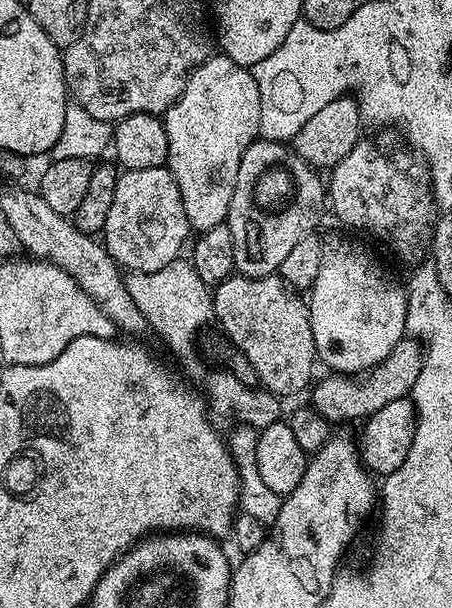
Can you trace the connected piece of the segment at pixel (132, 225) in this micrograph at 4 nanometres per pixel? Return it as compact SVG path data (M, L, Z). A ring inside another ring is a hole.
M167 166L156 169L123 170L116 181L116 197L108 221L100 233L108 253L127 272L156 273L183 254L182 246L191 238L192 228L176 177Z

